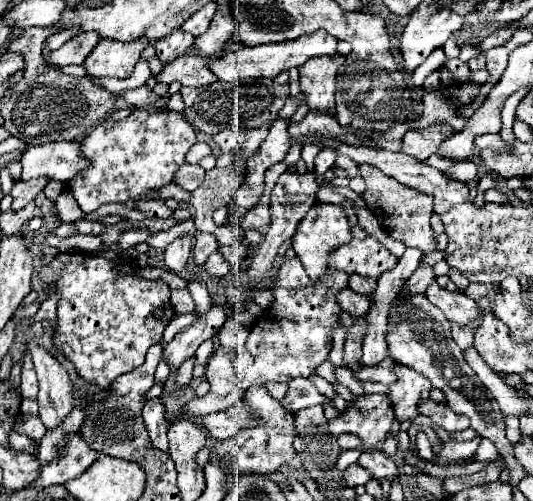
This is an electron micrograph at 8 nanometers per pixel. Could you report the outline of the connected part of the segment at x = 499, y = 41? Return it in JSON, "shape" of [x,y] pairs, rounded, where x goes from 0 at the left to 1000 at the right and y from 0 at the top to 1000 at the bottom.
{"shape":[[[936,56],[906,82],[899,84],[904,102],[916,102],[927,94],[949,88],[962,72],[961,56]]]}

